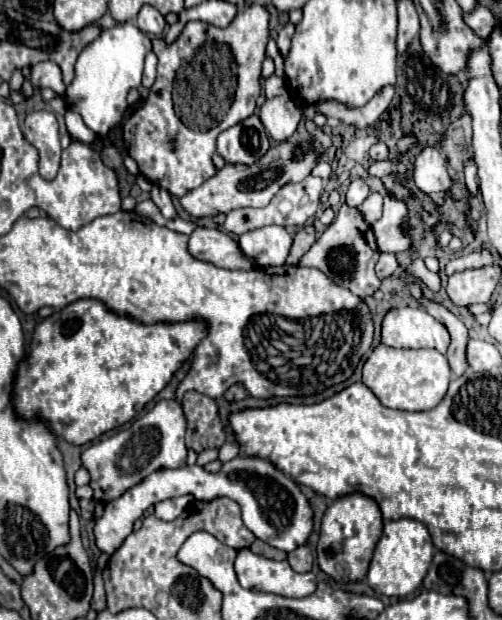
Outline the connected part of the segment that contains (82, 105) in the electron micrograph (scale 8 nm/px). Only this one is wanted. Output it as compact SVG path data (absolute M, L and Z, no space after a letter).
M132 21L116 23L114 27L104 29L88 47L84 47L76 61L76 77L64 95L68 109L76 111L96 135L106 135L122 121L128 109L128 91L132 87L140 87L144 57L148 51L152 51L150 37Z

